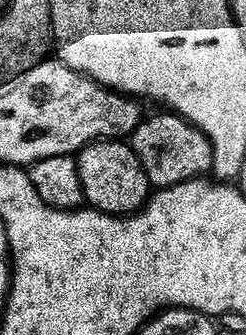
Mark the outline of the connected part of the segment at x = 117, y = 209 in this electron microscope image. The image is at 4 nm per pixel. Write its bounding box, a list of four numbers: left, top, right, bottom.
[75,139,151,215]

